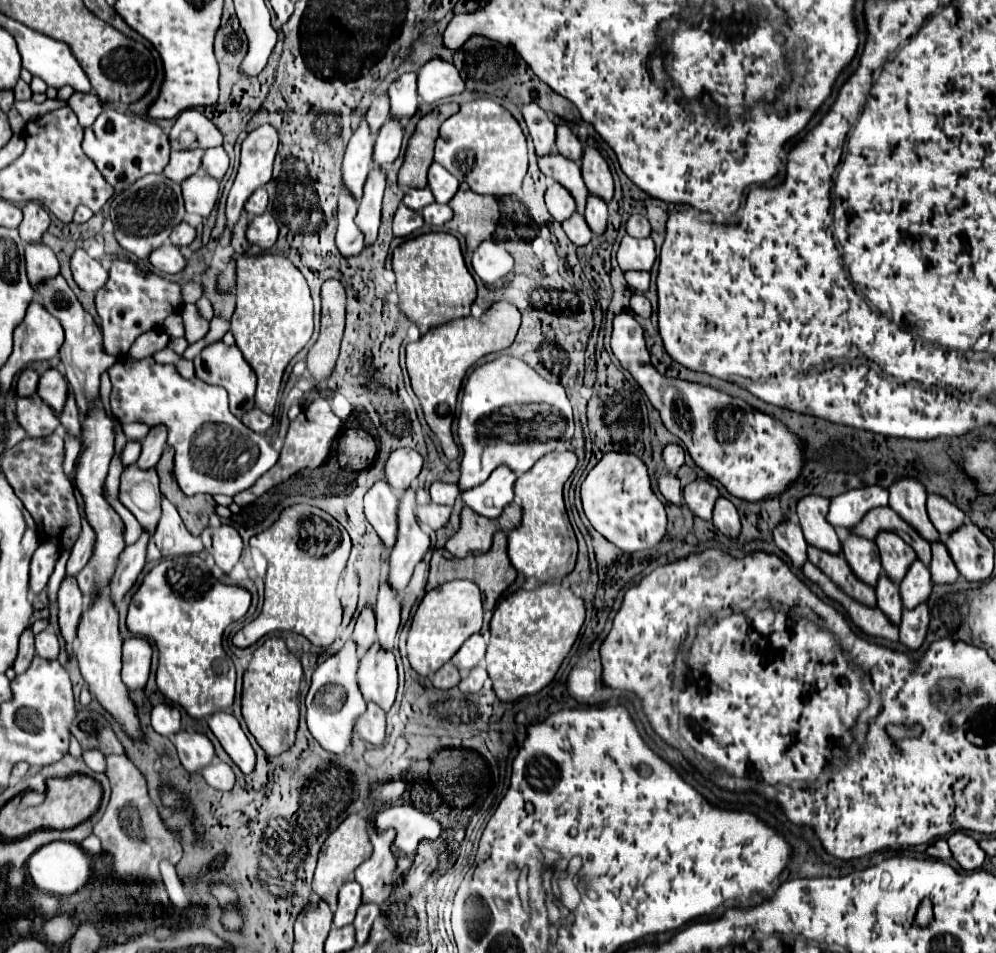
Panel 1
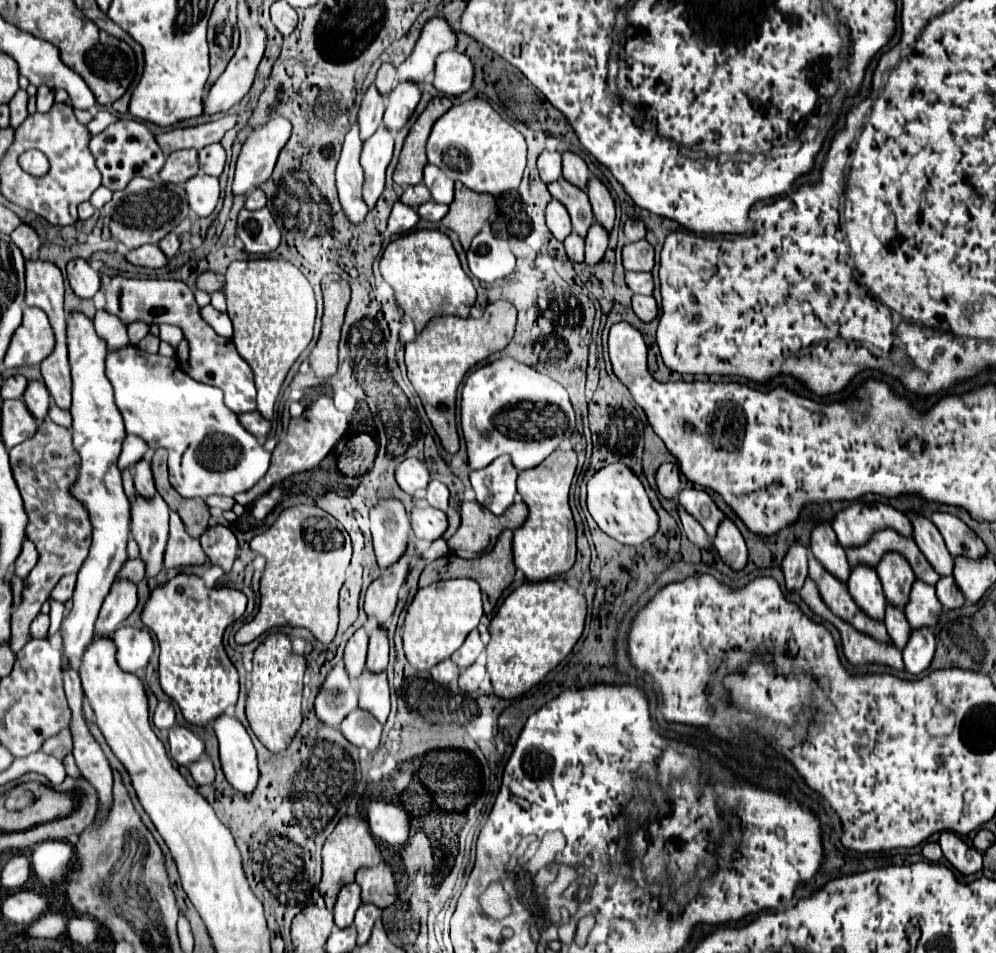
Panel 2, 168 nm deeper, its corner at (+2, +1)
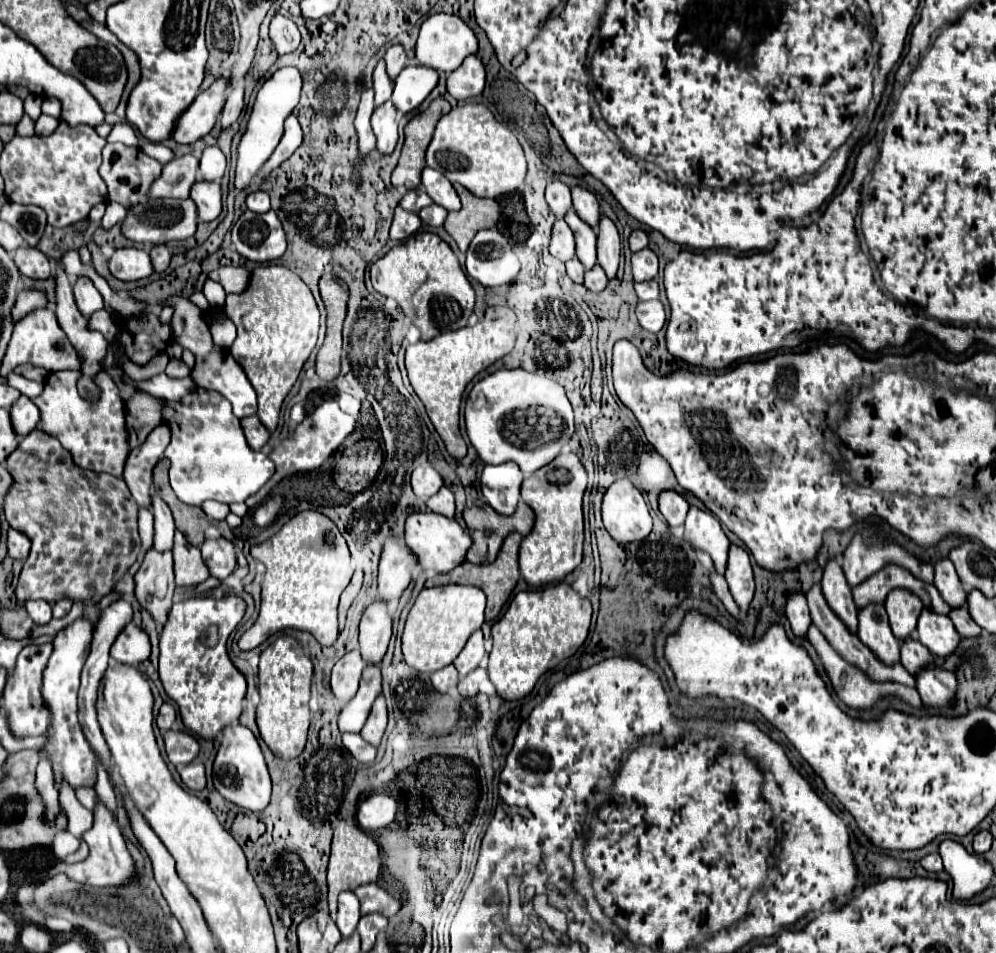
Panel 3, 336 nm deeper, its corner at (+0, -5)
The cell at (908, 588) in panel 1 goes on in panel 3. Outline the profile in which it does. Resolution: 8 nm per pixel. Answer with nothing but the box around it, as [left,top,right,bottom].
[916,610,960,656]

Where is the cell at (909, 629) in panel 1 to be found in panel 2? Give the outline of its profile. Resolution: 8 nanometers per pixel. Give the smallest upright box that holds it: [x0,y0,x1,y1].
[902,628,934,676]

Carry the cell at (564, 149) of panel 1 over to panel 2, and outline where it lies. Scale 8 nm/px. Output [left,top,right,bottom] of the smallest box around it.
[562,150,590,190]

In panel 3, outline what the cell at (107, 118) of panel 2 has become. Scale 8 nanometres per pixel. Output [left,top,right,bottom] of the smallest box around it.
[108,122,138,146]

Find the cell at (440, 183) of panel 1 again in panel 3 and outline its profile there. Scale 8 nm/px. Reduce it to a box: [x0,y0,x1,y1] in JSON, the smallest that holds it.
[422,168,460,210]

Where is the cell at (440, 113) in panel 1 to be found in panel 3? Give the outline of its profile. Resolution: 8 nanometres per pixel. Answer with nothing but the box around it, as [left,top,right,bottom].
[392,98,450,190]

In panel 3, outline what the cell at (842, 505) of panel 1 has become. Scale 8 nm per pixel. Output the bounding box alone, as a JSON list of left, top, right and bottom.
[842,524,934,588]

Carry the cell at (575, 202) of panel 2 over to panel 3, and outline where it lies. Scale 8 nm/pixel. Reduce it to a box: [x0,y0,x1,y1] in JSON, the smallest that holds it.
[564,210,596,270]

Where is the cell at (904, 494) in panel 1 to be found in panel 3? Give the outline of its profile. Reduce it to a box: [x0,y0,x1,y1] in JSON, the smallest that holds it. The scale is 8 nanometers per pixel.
[934,560,968,608]

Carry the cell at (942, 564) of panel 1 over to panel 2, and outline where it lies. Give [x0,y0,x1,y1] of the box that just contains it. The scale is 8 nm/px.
[936,576,964,608]

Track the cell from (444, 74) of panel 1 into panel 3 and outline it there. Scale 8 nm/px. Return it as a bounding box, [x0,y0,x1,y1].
[448,56,486,100]

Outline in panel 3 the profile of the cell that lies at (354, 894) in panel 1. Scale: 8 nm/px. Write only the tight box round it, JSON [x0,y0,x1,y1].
[336,892,360,936]

